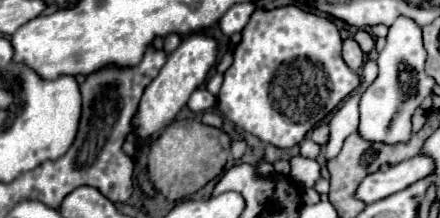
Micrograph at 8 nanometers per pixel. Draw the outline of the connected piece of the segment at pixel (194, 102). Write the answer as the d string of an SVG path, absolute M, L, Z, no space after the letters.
M198 88L188 100L188 108L192 112L206 112L212 106L214 106L214 96L206 88Z

